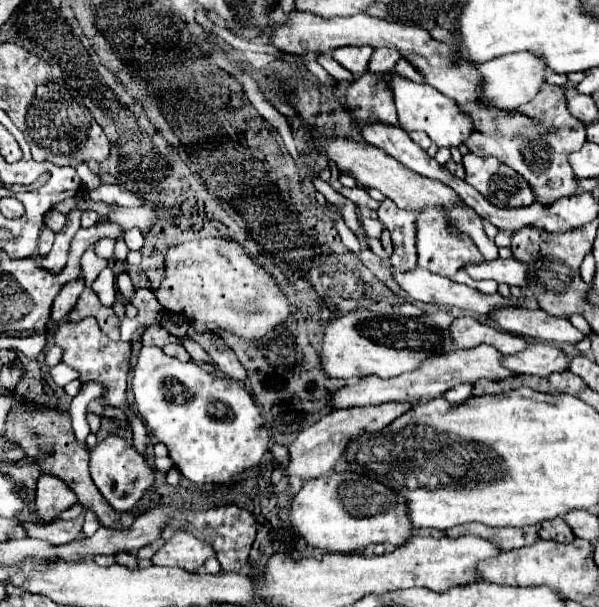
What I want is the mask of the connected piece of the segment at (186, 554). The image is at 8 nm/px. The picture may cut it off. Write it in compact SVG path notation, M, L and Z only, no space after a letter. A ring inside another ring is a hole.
M178 531L160 551L154 553L152 563L164 567L180 567L190 573L196 573L198 569L202 569L204 561L214 555L216 553L210 545L196 539L192 533Z

